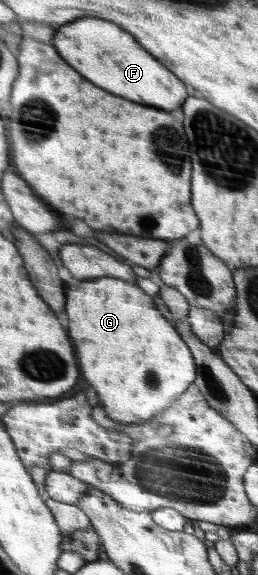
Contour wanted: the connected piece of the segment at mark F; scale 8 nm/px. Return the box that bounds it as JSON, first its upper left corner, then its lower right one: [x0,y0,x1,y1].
[52,18,188,110]

